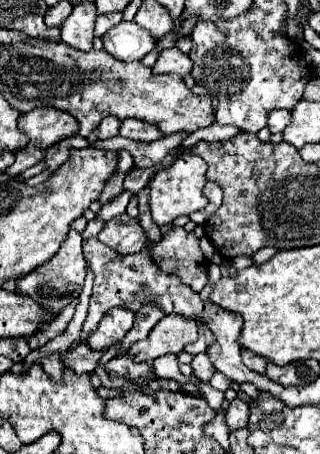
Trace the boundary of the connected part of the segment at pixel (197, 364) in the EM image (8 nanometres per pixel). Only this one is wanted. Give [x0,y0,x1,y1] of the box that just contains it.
[190,353,216,383]

